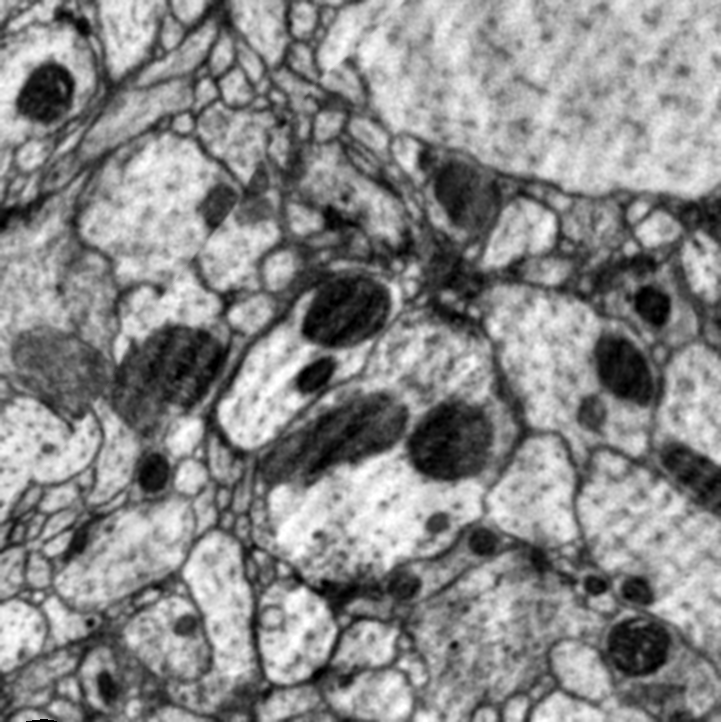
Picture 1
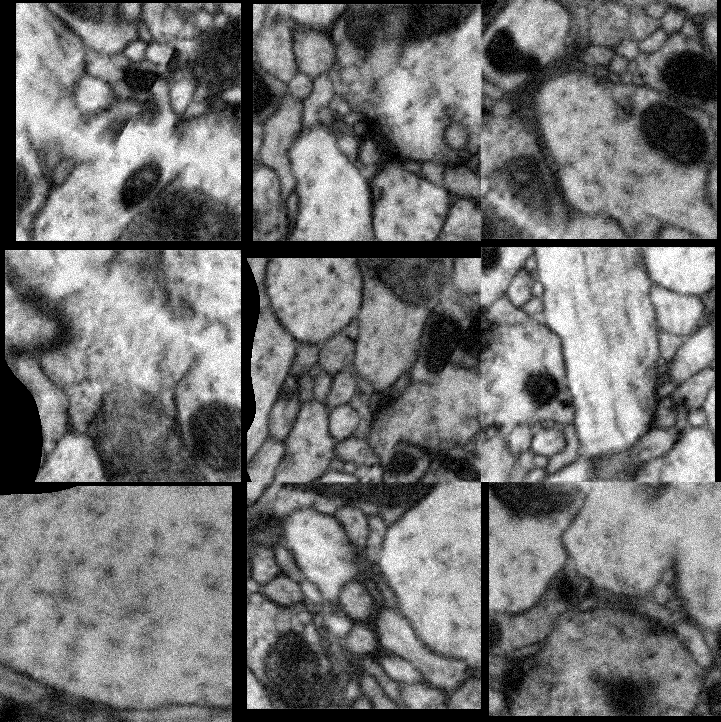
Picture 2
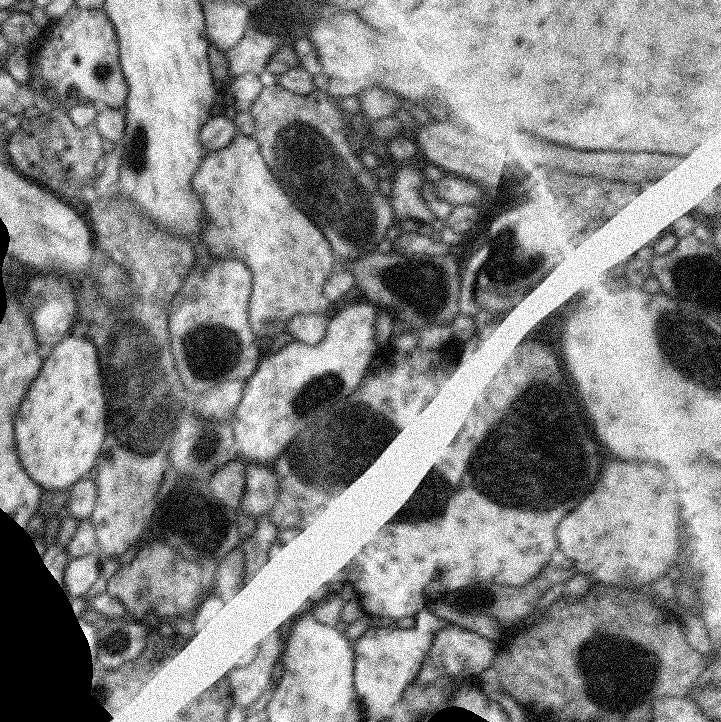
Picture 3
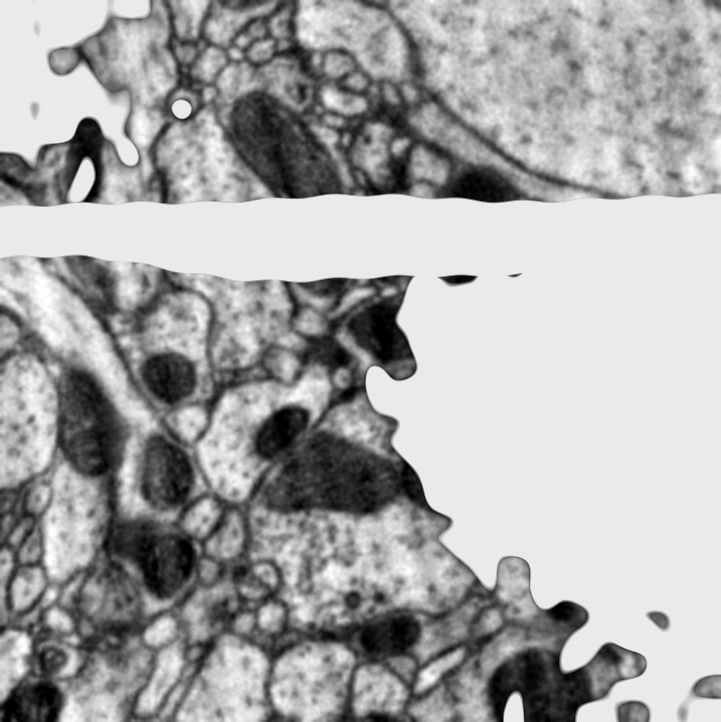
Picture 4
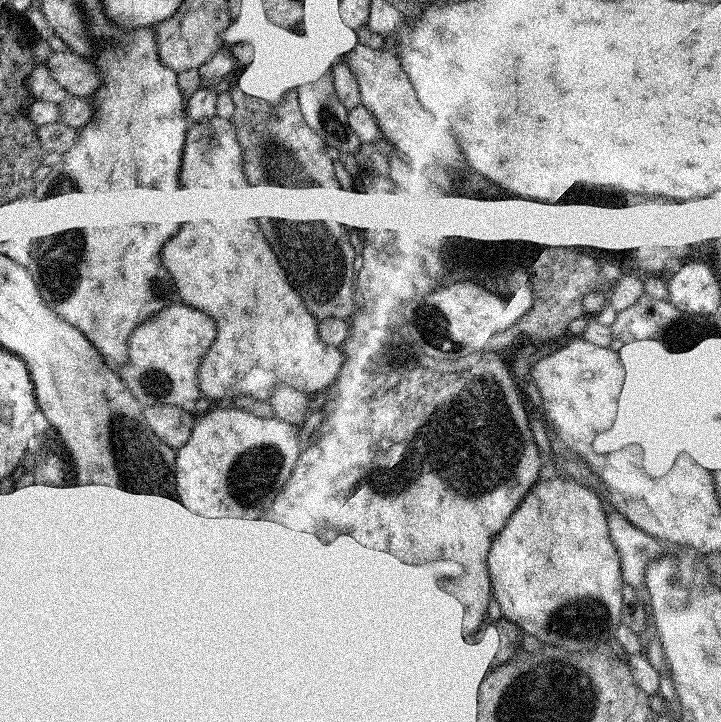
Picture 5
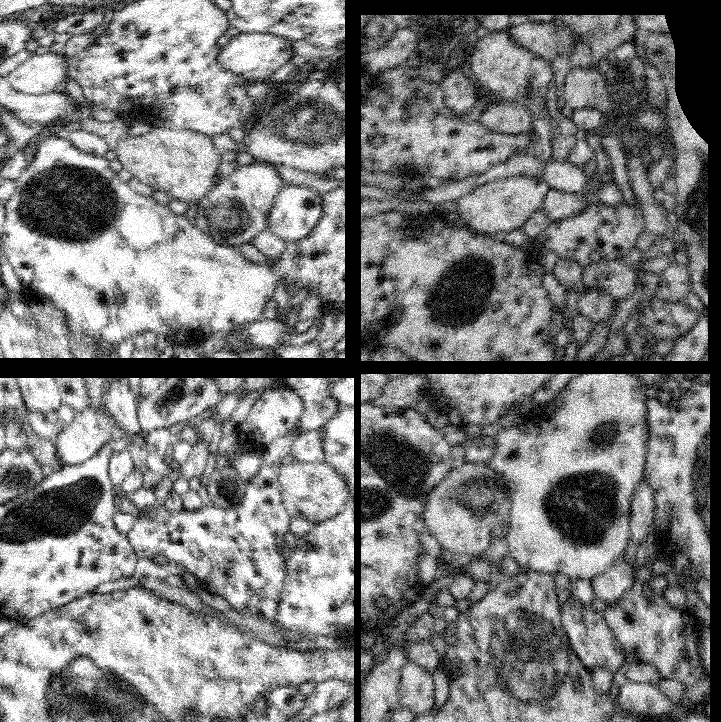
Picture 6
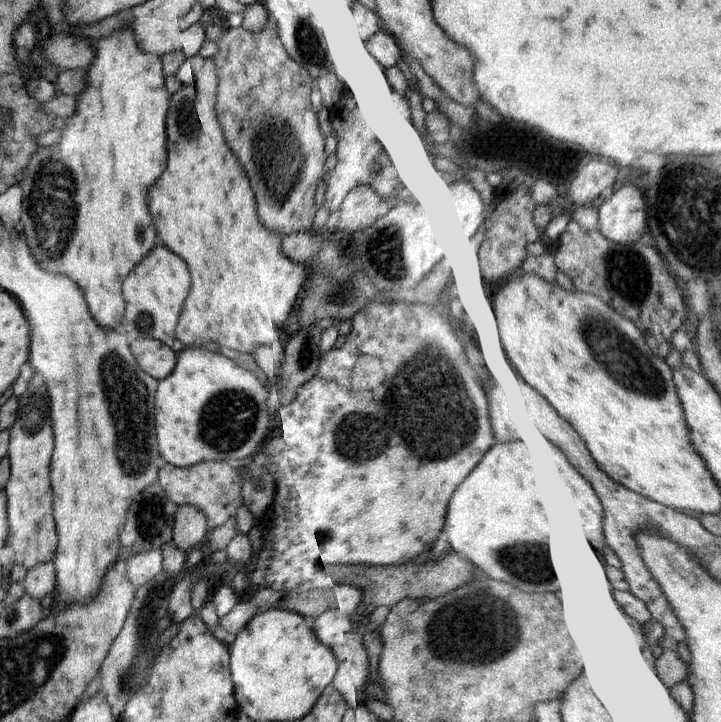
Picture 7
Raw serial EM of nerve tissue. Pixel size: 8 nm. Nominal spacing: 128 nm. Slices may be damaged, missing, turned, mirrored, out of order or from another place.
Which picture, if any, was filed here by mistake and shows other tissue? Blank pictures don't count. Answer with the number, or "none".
6

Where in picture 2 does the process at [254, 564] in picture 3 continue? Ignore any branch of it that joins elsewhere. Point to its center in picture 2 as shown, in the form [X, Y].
[323, 92]

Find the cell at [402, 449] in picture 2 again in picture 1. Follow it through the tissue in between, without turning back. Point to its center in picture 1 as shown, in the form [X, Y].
[67, 628]

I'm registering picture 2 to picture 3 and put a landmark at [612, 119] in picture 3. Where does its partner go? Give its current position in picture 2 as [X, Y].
[115, 667]

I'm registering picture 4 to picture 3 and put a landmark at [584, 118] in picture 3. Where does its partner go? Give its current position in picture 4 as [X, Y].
[541, 144]

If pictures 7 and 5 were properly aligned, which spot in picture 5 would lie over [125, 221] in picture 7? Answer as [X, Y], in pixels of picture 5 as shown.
[140, 281]

